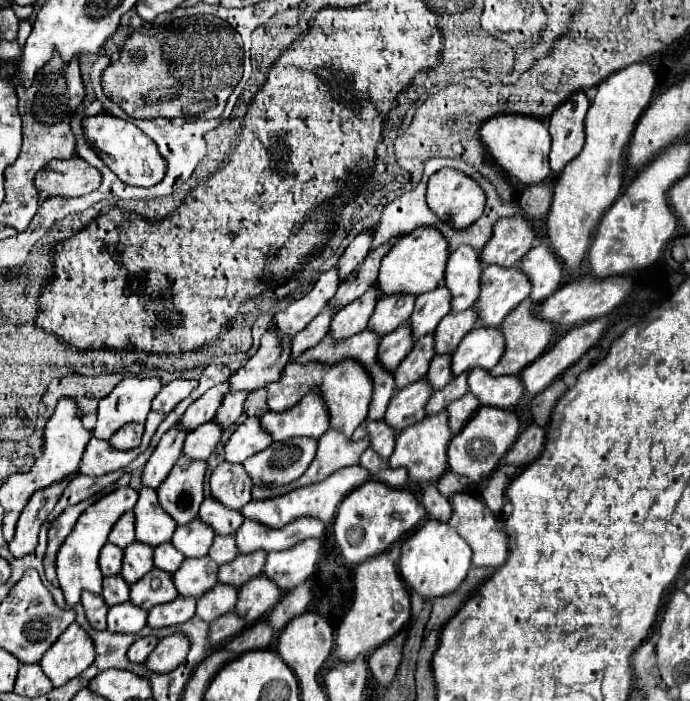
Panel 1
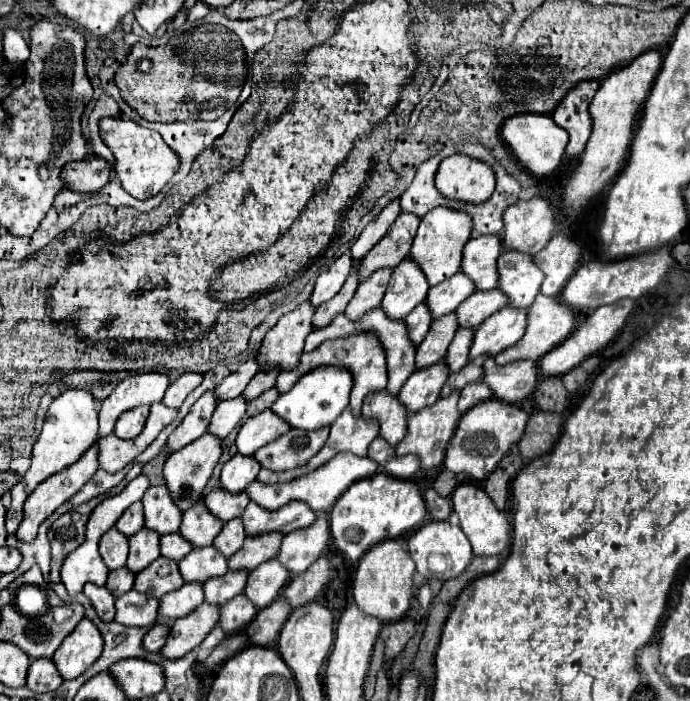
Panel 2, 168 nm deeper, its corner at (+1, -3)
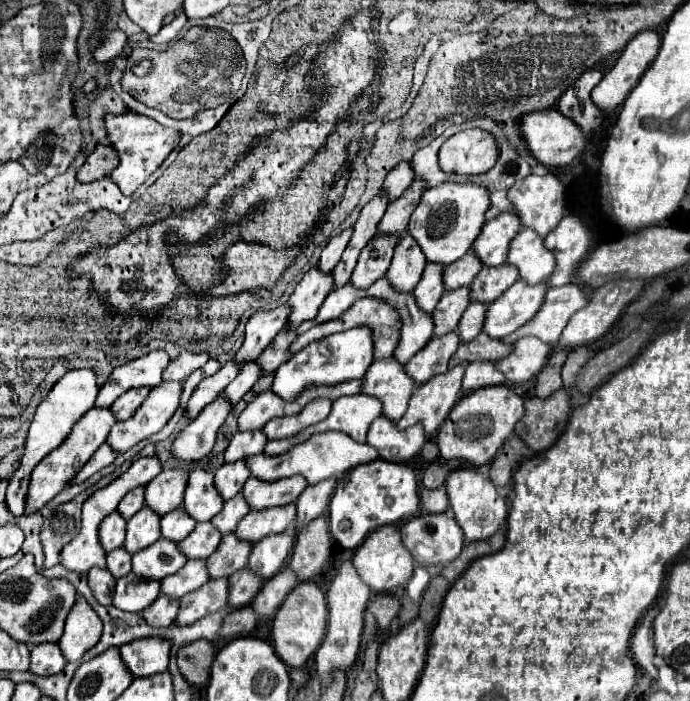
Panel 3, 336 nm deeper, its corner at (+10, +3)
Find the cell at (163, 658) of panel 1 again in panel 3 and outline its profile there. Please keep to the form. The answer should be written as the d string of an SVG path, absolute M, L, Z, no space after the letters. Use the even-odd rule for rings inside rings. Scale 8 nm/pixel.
M228 578L210 580L198 590L180 598L180 614L176 624L192 624L196 618L204 618L204 614L220 612L228 606Z

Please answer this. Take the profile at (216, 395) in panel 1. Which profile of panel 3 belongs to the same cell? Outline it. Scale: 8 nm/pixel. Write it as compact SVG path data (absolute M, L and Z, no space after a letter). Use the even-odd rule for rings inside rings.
M286 304L278 306L276 310L256 312L254 316L250 316L246 324L246 340L238 350L236 362L244 366L256 360L260 356L260 350L264 350L272 342L272 338L286 326L288 316L290 316L290 306Z

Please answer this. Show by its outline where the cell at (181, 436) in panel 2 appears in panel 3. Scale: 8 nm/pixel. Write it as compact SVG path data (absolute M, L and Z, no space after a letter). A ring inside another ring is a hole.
M228 360L216 374L204 378L204 380L196 386L196 390L194 390L194 394L192 394L190 402L188 402L188 410L186 410L188 416L190 416L190 418L196 418L196 414L198 414L208 402L212 402L212 398L216 398L216 396L228 386L228 382L232 382L232 378L236 378L238 372L240 372L240 366L234 364L234 360Z

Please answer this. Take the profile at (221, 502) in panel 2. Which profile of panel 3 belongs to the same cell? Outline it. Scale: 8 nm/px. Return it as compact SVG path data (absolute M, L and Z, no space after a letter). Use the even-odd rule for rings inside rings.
M244 458L230 462L230 464L222 464L216 472L216 488L218 488L220 496L224 500L234 498L242 490L248 476L250 476L250 470L248 470Z

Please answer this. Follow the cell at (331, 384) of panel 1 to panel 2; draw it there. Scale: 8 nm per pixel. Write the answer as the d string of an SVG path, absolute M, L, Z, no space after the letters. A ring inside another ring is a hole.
M349 336L345 340L327 340L317 350L303 352L295 370L279 372L275 388L279 390L279 394L285 394L285 392L289 392L293 388L293 384L297 384L297 380L301 376L305 376L307 372L311 372L311 370L315 370L319 366L337 366L337 368L347 368L351 372L351 376L353 376L353 390L351 390L349 408L351 408L355 418L361 414L363 400L369 394L375 394L375 392L383 390L385 384L387 384L385 356L381 356L381 344L377 344L377 340L373 340L373 336Z

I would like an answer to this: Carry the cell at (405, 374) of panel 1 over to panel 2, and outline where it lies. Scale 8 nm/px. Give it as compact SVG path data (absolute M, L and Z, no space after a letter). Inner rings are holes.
M453 314L443 316L439 320L433 320L425 340L417 348L415 368L417 370L429 368L429 366L437 364L439 360L443 360L443 356L447 352L447 346L451 344L455 332L457 332L457 318Z

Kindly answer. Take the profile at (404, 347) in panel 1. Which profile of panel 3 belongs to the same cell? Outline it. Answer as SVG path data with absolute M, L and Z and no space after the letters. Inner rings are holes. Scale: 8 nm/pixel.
M428 262L426 268L424 268L424 274L422 274L422 280L418 282L416 290L414 290L414 296L418 300L418 306L424 310L424 312L432 312L438 304L438 300L442 298L444 294L444 282L442 282L442 270L444 270L444 264L438 264L438 262Z

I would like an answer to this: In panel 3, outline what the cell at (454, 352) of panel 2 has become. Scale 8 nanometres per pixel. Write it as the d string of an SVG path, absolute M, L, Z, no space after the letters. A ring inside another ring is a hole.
M472 302L468 306L468 310L462 314L462 320L458 324L458 334L460 334L462 342L470 342L472 338L476 338L482 332L486 310L488 310L488 306L482 302Z

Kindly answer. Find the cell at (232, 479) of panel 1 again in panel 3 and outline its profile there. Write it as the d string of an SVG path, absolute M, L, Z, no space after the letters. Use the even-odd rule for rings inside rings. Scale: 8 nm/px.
M262 428L254 430L254 432L252 430L244 430L244 432L238 430L230 440L230 446L226 450L224 460L226 462L236 462L240 458L248 458L252 454L258 454L258 452L264 450L266 442L268 442L268 438L266 438Z

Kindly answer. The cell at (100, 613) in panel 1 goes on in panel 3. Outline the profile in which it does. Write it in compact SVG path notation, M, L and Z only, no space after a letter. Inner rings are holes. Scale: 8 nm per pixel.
M92 568L88 572L88 584L90 584L90 588L100 604L104 604L104 606L112 604L114 576L106 568Z

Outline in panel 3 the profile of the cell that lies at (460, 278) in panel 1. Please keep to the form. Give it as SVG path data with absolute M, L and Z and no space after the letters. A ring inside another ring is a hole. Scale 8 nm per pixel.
M504 212L486 222L480 238L474 242L474 252L482 258L486 266L500 266L508 260L508 250L512 238L520 232L522 222L516 212Z

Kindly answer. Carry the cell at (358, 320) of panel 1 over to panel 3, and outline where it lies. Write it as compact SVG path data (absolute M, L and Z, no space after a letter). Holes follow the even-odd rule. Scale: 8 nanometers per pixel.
M376 234L360 252L358 264L352 272L352 284L368 288L376 278L382 278L390 266L392 252L398 244L398 234Z

